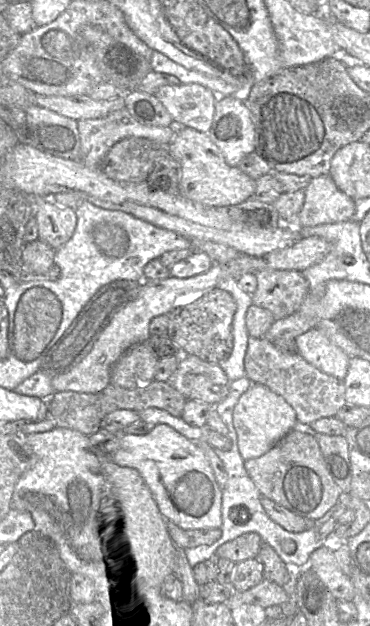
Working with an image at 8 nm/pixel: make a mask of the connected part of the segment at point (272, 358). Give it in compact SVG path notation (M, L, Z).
M265 337L251 338L244 358L246 376L252 383L260 383L280 395L296 412L297 420L310 425L314 421L334 417L346 404L345 383L308 363L298 352L278 350Z

